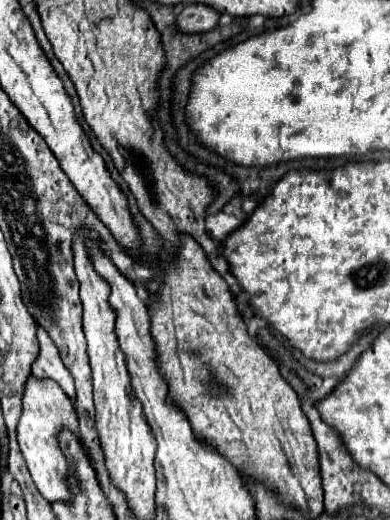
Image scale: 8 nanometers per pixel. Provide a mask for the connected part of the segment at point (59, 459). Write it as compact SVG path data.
M29 377L27 387L25 387L25 397L23 397L23 413L17 425L17 441L21 447L21 453L29 465L31 477L39 489L39 493L49 501L49 503L71 503L73 501L73 493L69 489L67 483L67 459L59 447L59 431L61 427L65 427L67 431L75 433L79 443L83 445L89 461L91 461L91 453L85 447L81 433L79 433L79 423L77 423L77 413L73 409L71 399L61 391L61 387L55 381L39 381L35 377Z

